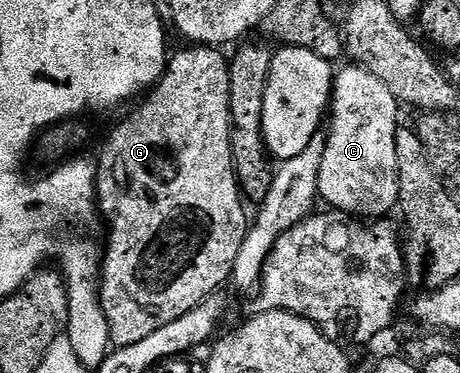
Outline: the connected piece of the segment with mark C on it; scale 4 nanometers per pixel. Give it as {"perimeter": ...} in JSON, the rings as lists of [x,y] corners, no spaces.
{"perimeter":[[[355,62],[349,65],[341,72],[339,69],[332,81],[326,150],[318,170],[319,199],[323,203],[325,200],[329,209],[346,212],[349,216],[382,218],[400,202],[396,130],[402,124],[402,105],[378,74]]]}

